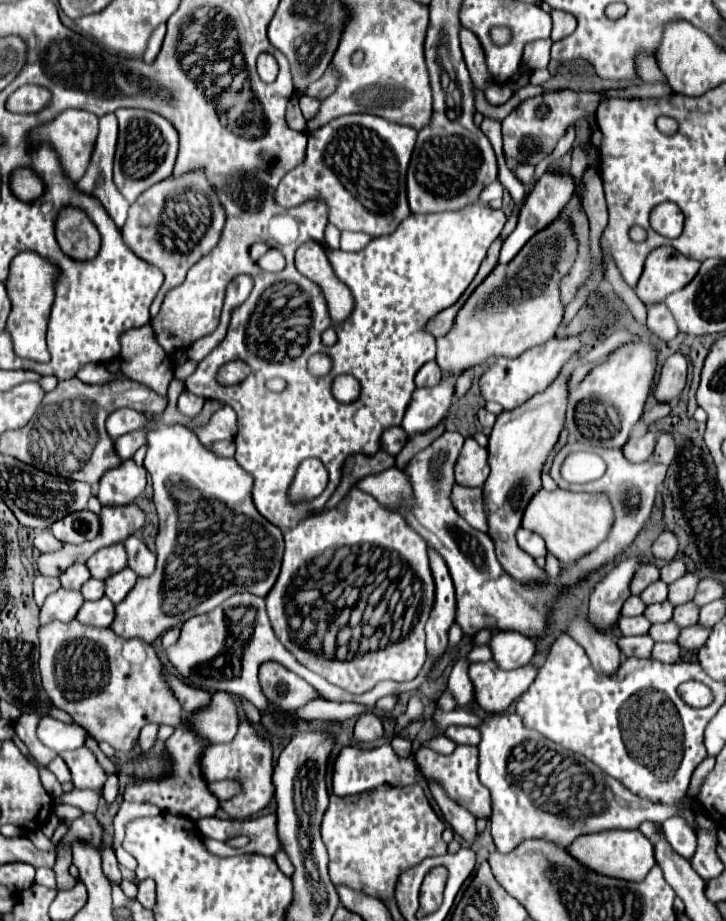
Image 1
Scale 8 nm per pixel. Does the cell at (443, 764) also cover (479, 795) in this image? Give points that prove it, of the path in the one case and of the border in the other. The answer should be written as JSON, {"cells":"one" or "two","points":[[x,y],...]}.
{"cells":"one","points":[[449,782],[460,786],[473,806]]}

